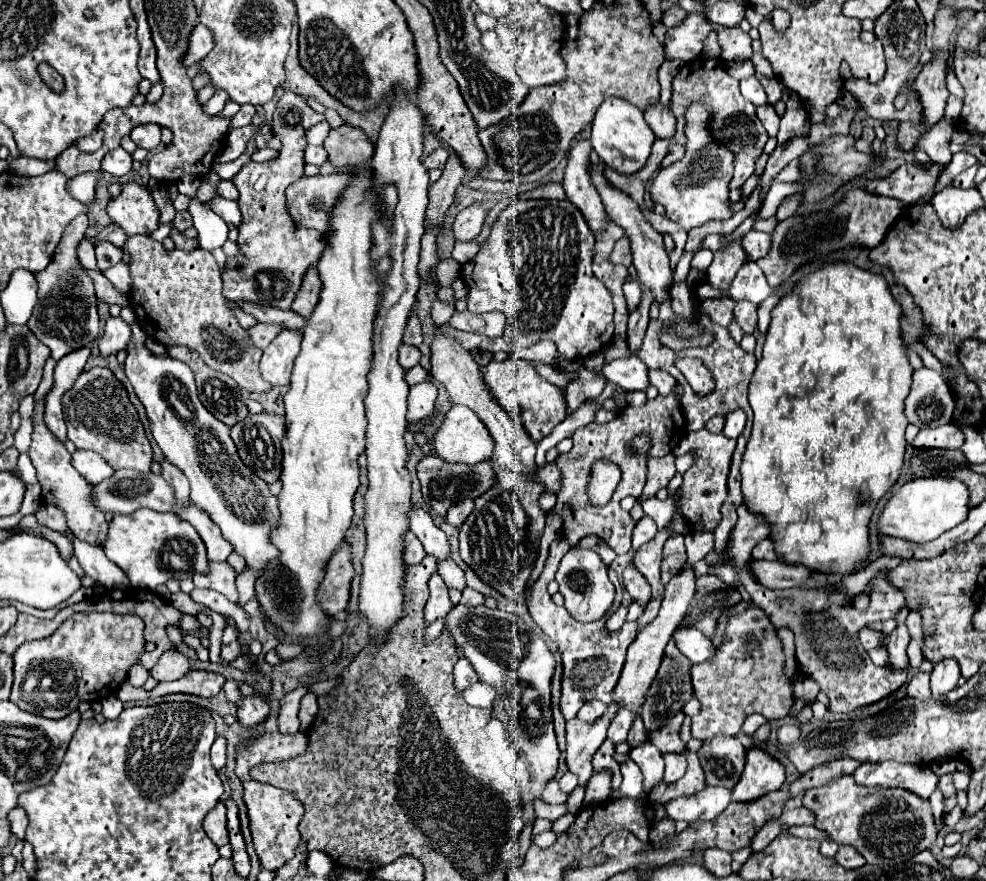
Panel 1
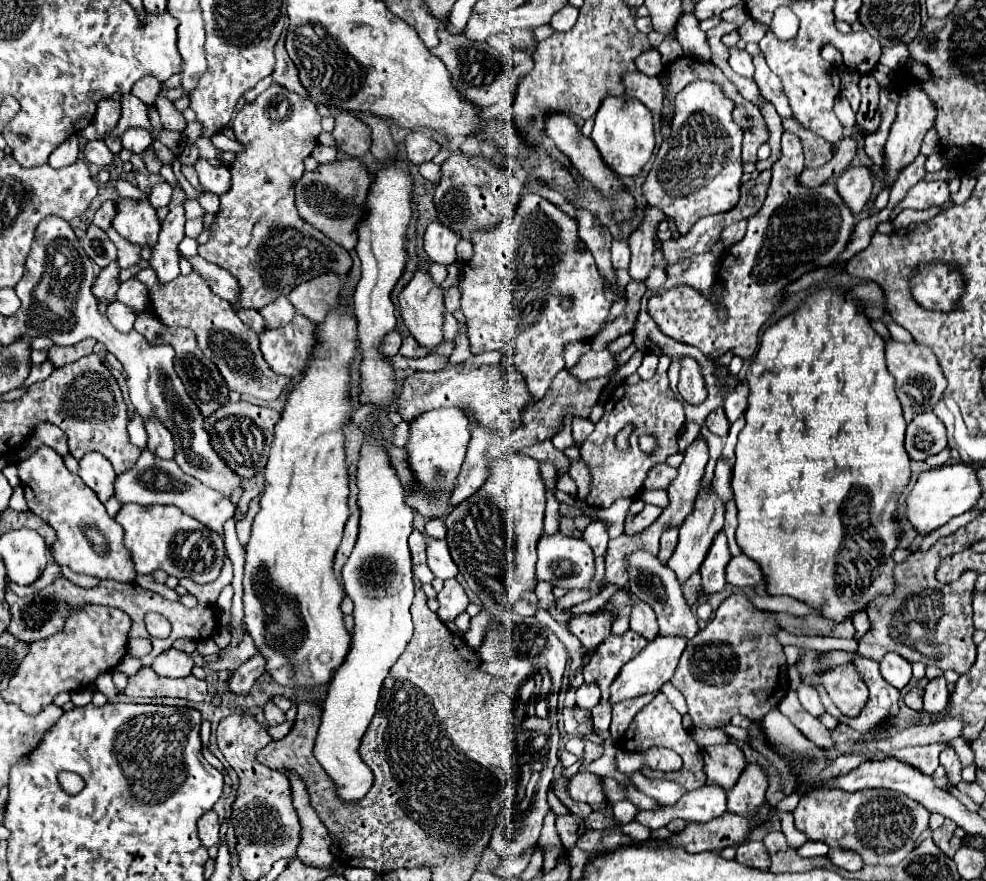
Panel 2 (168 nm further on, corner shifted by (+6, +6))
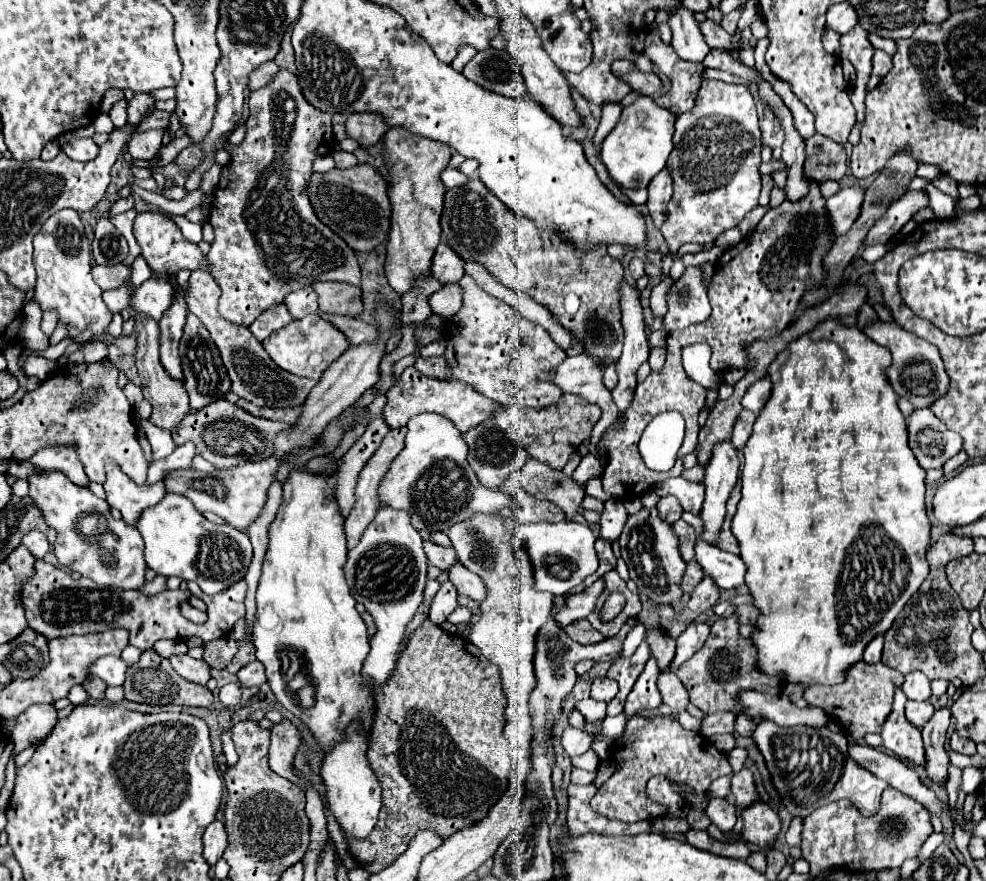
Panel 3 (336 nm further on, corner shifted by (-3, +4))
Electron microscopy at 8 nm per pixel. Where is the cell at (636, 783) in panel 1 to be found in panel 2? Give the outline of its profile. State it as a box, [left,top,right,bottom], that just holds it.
[632,772,688,806]

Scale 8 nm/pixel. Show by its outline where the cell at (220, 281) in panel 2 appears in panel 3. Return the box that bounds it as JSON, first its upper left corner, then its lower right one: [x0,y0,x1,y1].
[133,212,209,272]

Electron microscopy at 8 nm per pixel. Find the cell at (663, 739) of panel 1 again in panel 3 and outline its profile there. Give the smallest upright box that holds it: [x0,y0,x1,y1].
[591,716,733,822]

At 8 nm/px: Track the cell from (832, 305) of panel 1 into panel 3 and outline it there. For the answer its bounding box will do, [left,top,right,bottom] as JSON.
[733,318,929,684]

